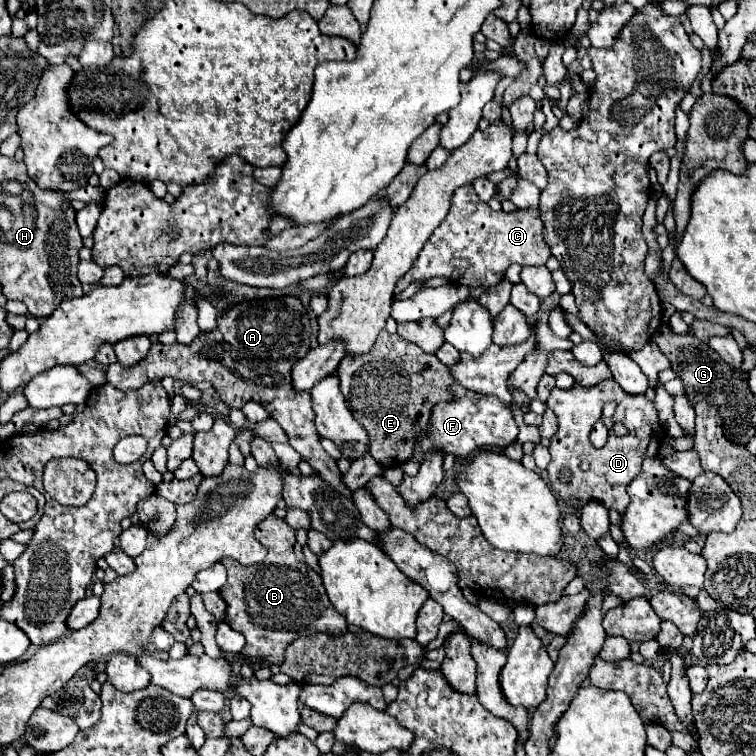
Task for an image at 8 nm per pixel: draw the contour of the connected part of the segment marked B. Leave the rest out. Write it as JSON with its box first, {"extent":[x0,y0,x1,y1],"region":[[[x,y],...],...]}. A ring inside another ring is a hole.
{"extent":[221,515,347,671],"region":[[[269,515],[257,525],[255,537],[267,547],[267,557],[253,567],[243,567],[235,559],[221,559],[227,567],[227,583],[221,589],[221,597],[227,603],[225,621],[243,637],[247,645],[243,655],[249,657],[253,671],[261,667],[273,667],[283,663],[283,651],[303,635],[311,633],[343,633],[347,631],[347,619],[331,607],[319,573],[315,573],[303,557],[301,545],[295,539],[295,529],[277,515]]]}

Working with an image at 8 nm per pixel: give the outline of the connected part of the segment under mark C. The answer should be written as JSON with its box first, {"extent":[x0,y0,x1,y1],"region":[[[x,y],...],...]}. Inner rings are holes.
{"extent":[395,185,551,293],"region":[[[463,185],[455,189],[447,217],[423,245],[411,269],[399,279],[395,293],[405,291],[413,281],[425,281],[431,277],[443,277],[449,279],[449,283],[459,283],[469,289],[489,289],[503,279],[509,265],[545,265],[549,257],[551,251],[543,241],[543,221],[537,207],[517,209],[513,213],[493,211],[475,195],[473,185]]]}

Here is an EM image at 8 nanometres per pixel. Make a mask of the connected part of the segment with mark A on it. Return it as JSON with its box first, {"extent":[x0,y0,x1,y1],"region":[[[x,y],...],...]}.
{"extent":[105,297,351,497],"region":[[[297,297],[259,299],[235,305],[231,311],[219,317],[219,327],[211,333],[199,333],[189,345],[155,343],[147,357],[131,369],[113,363],[105,369],[107,383],[115,389],[139,389],[153,379],[173,377],[183,383],[209,381],[219,397],[229,407],[243,407],[247,401],[261,403],[269,415],[281,425],[289,437],[289,445],[315,469],[315,473],[327,481],[333,489],[351,497],[351,491],[341,481],[341,471],[335,459],[321,447],[319,433],[315,431],[315,413],[309,393],[297,393],[291,387],[291,367],[297,359],[307,355],[317,345],[317,325],[311,323],[309,313]]]}

